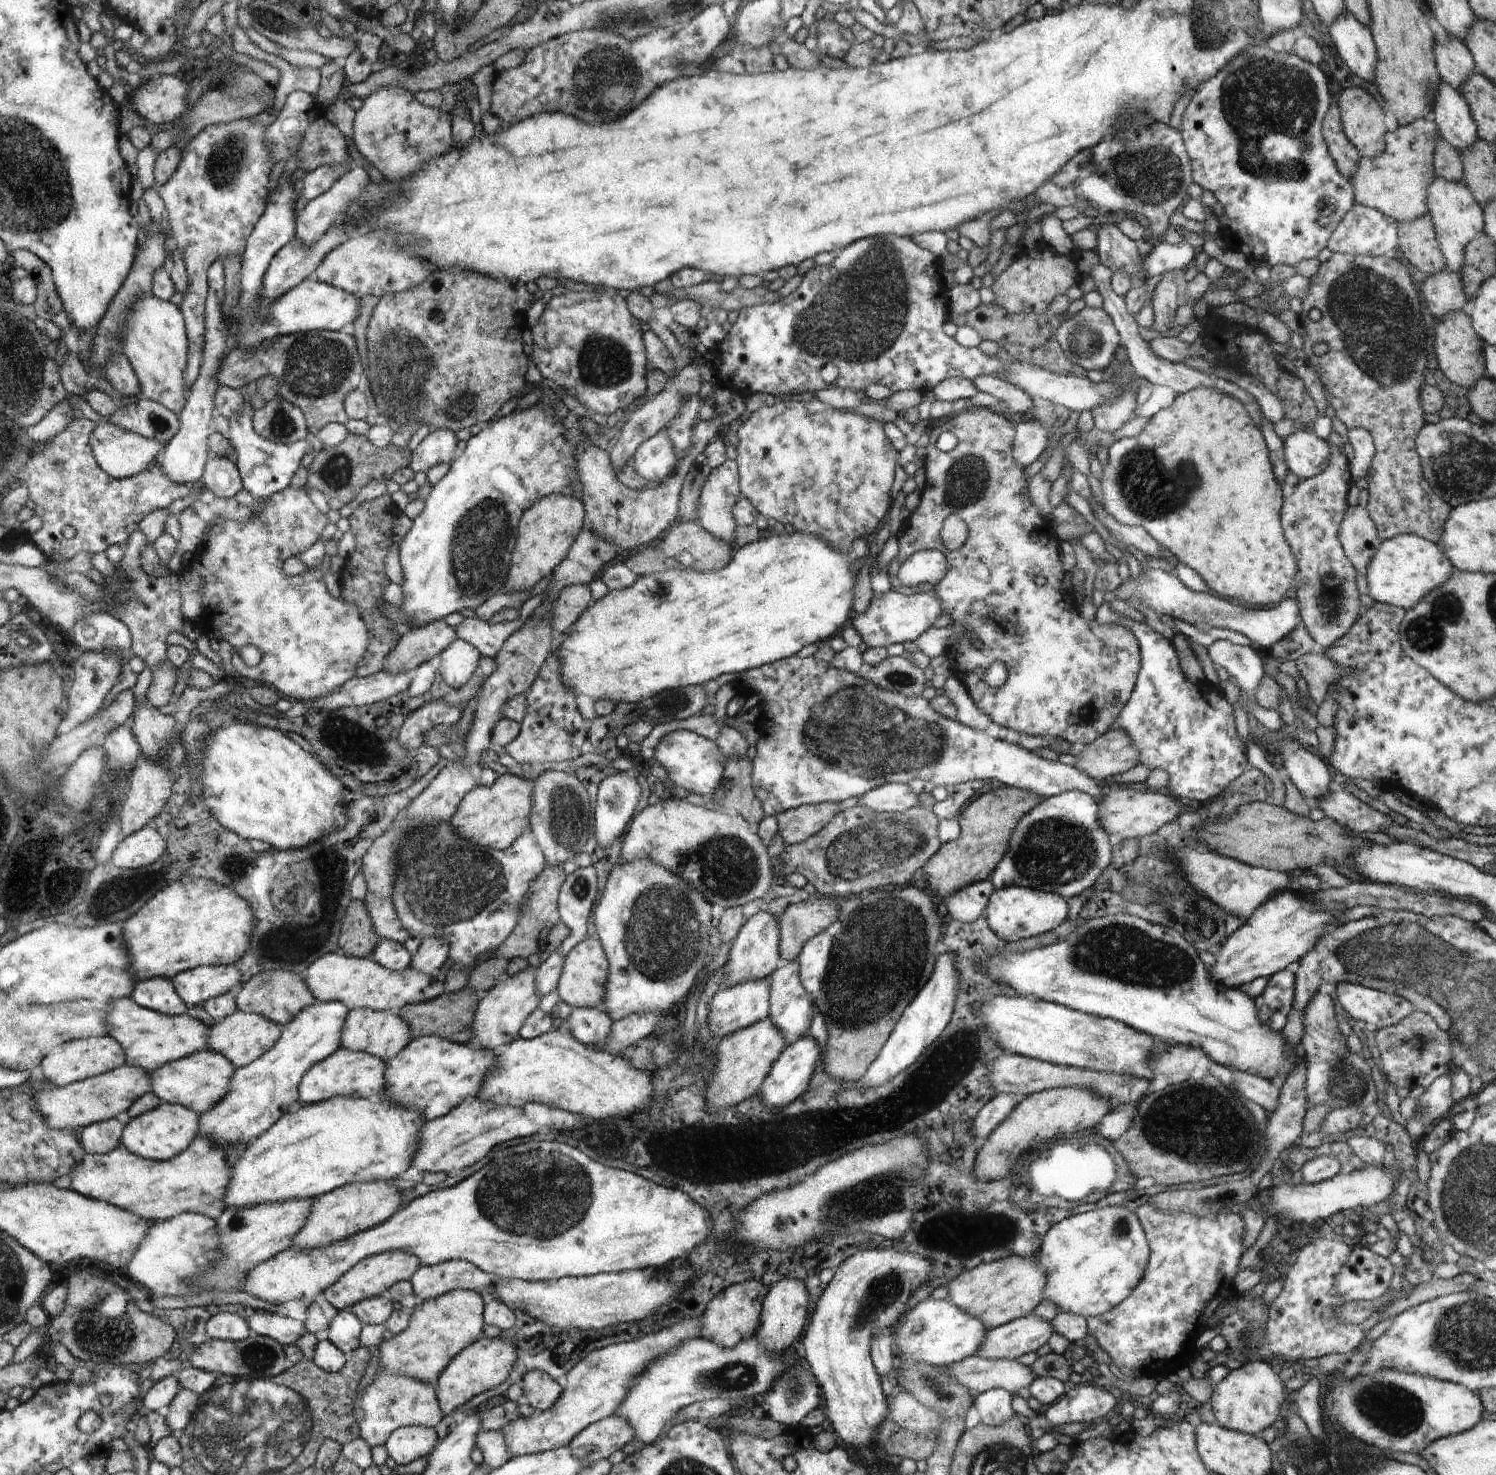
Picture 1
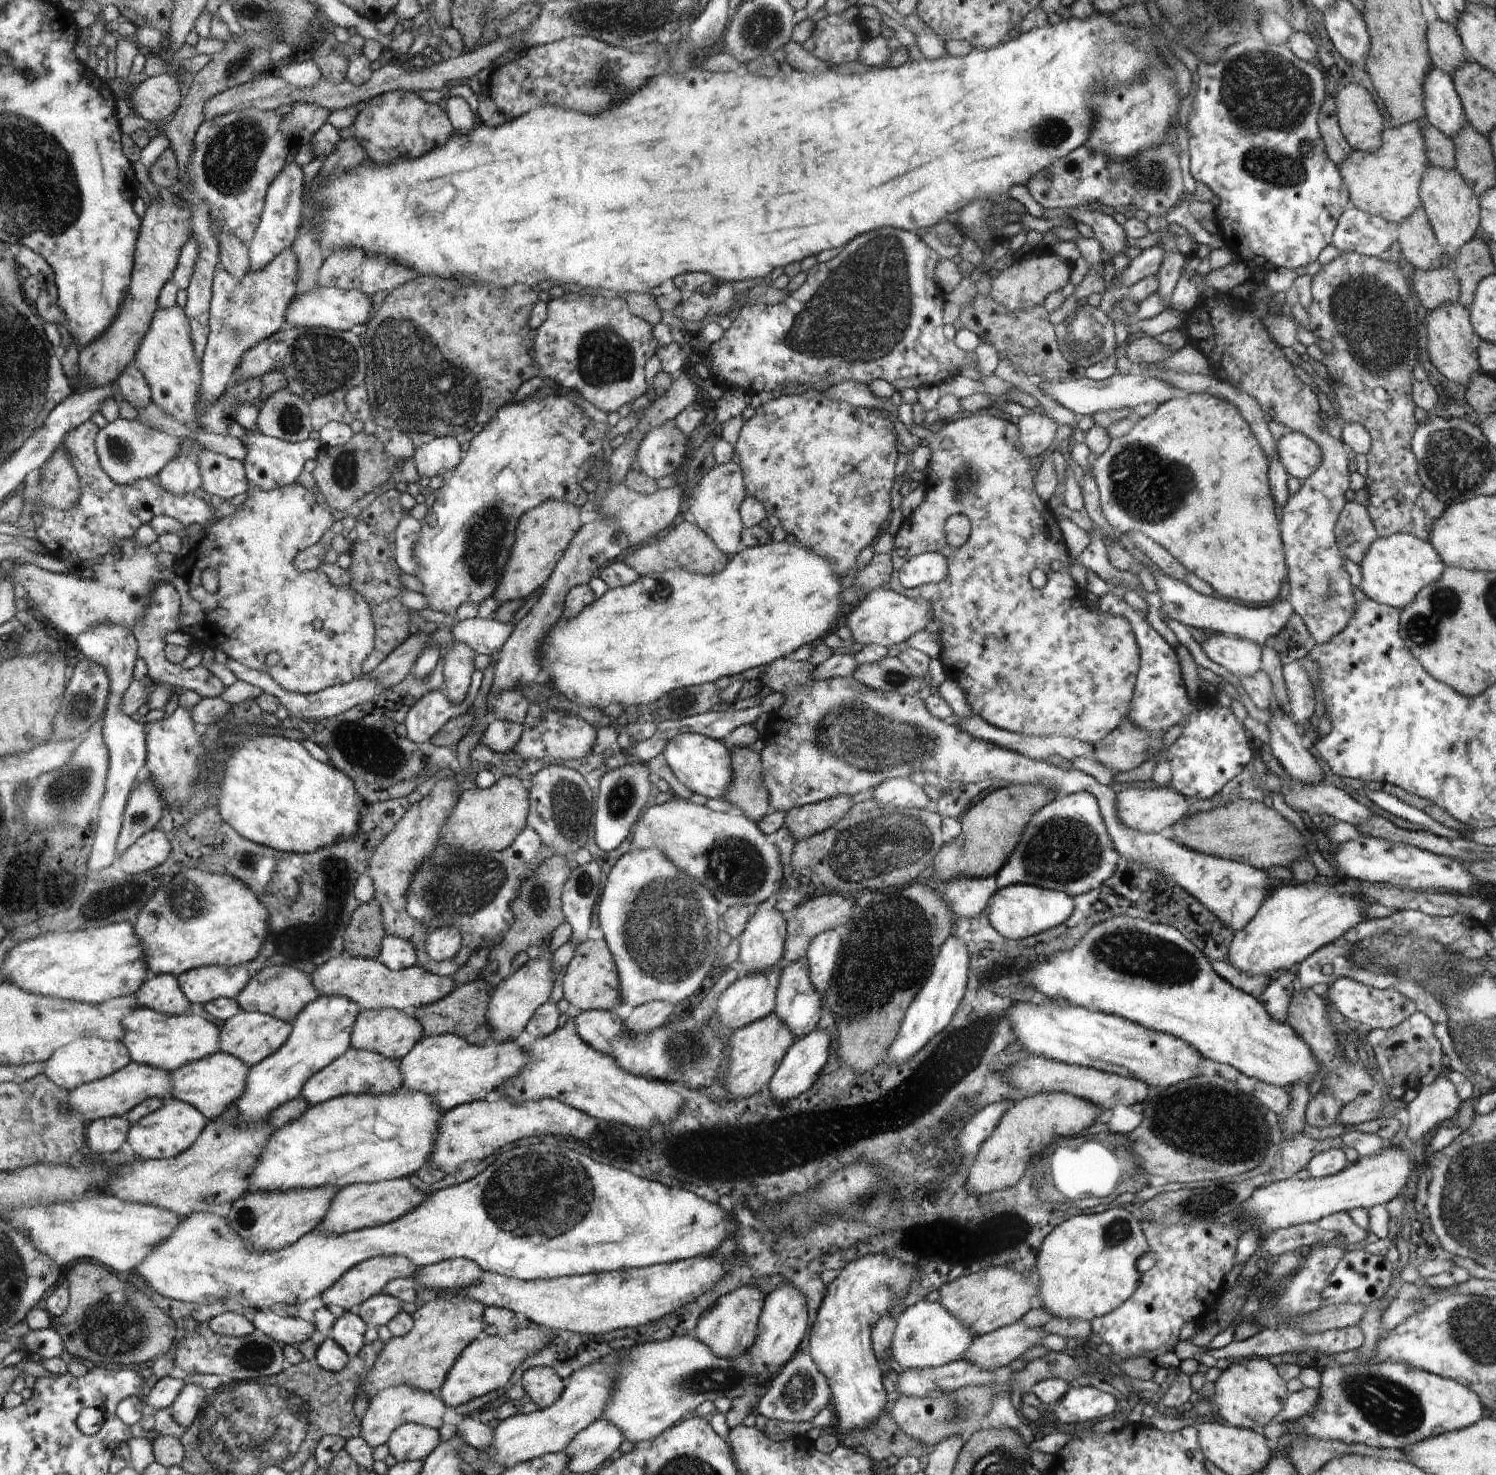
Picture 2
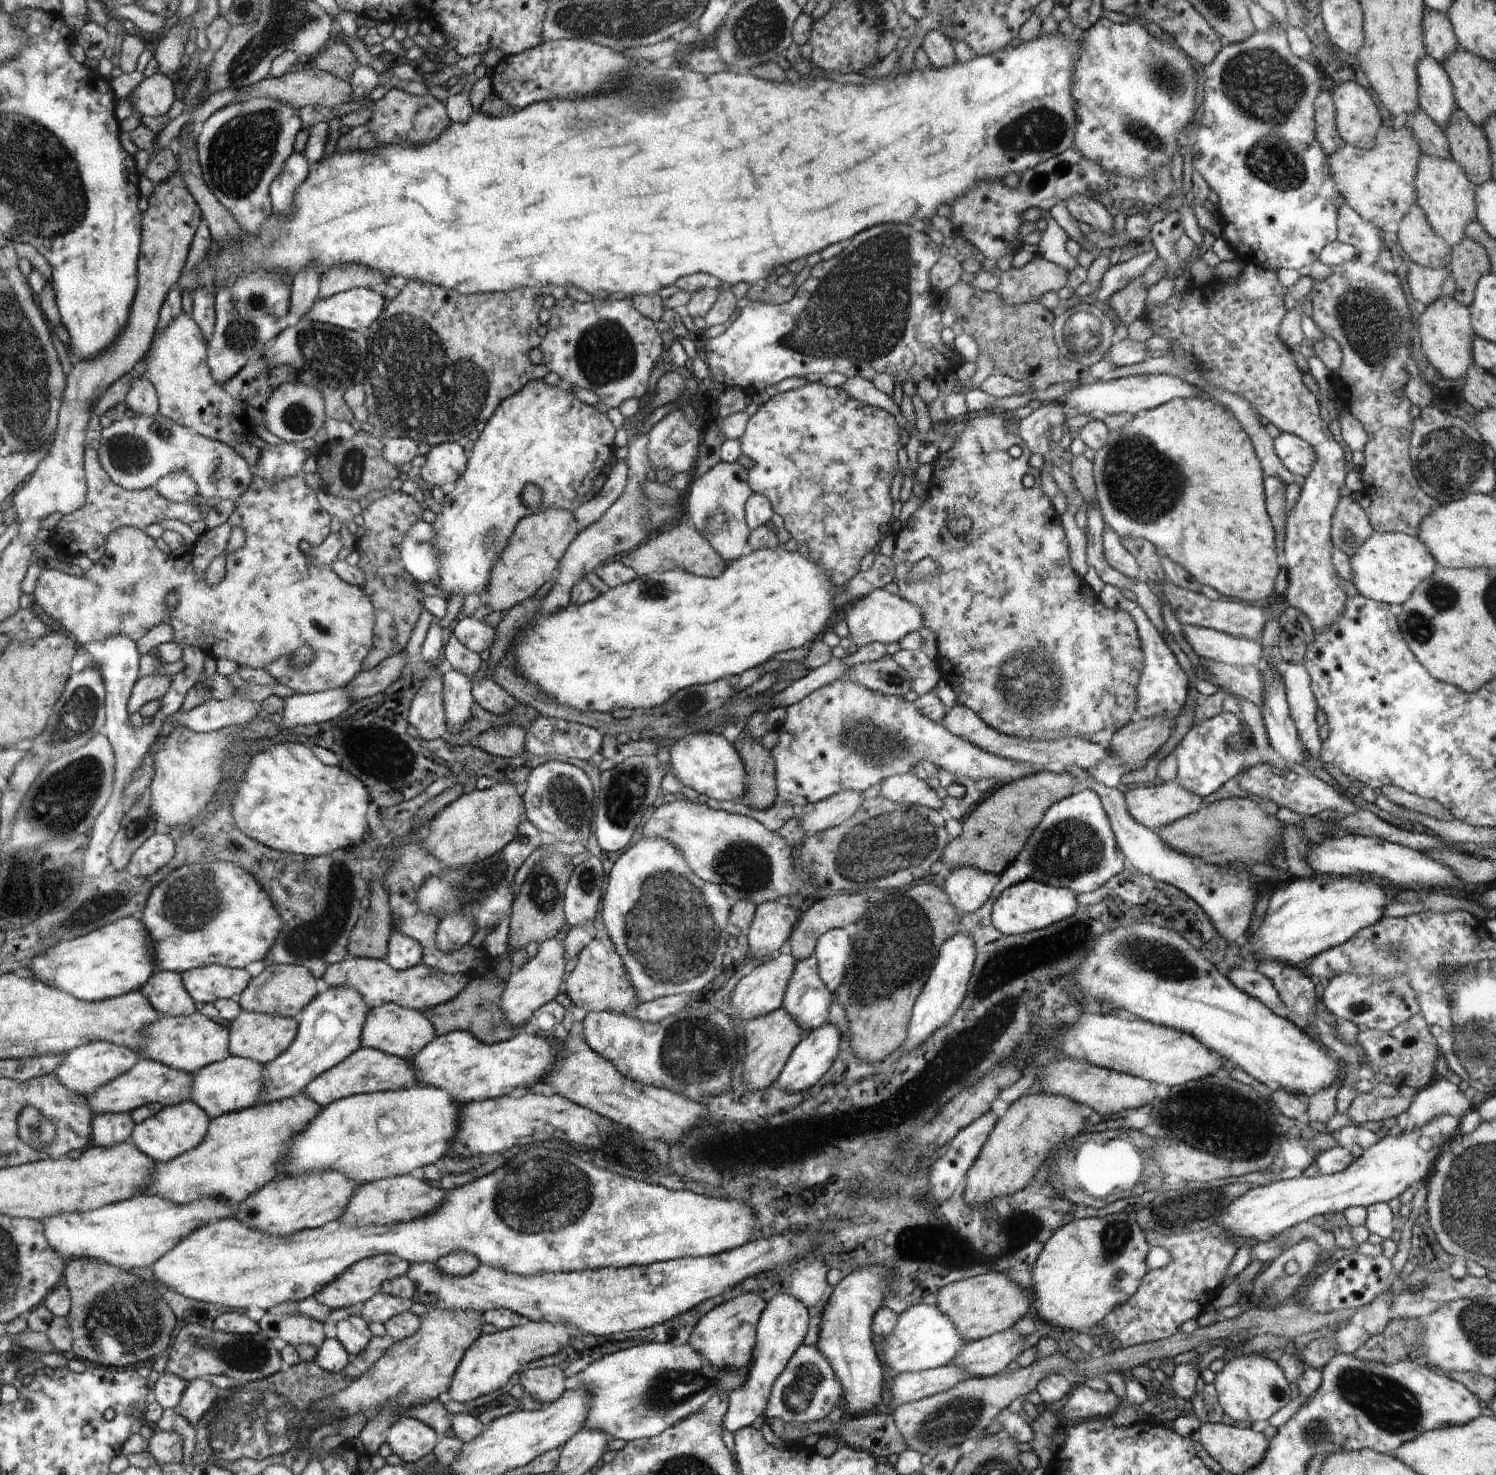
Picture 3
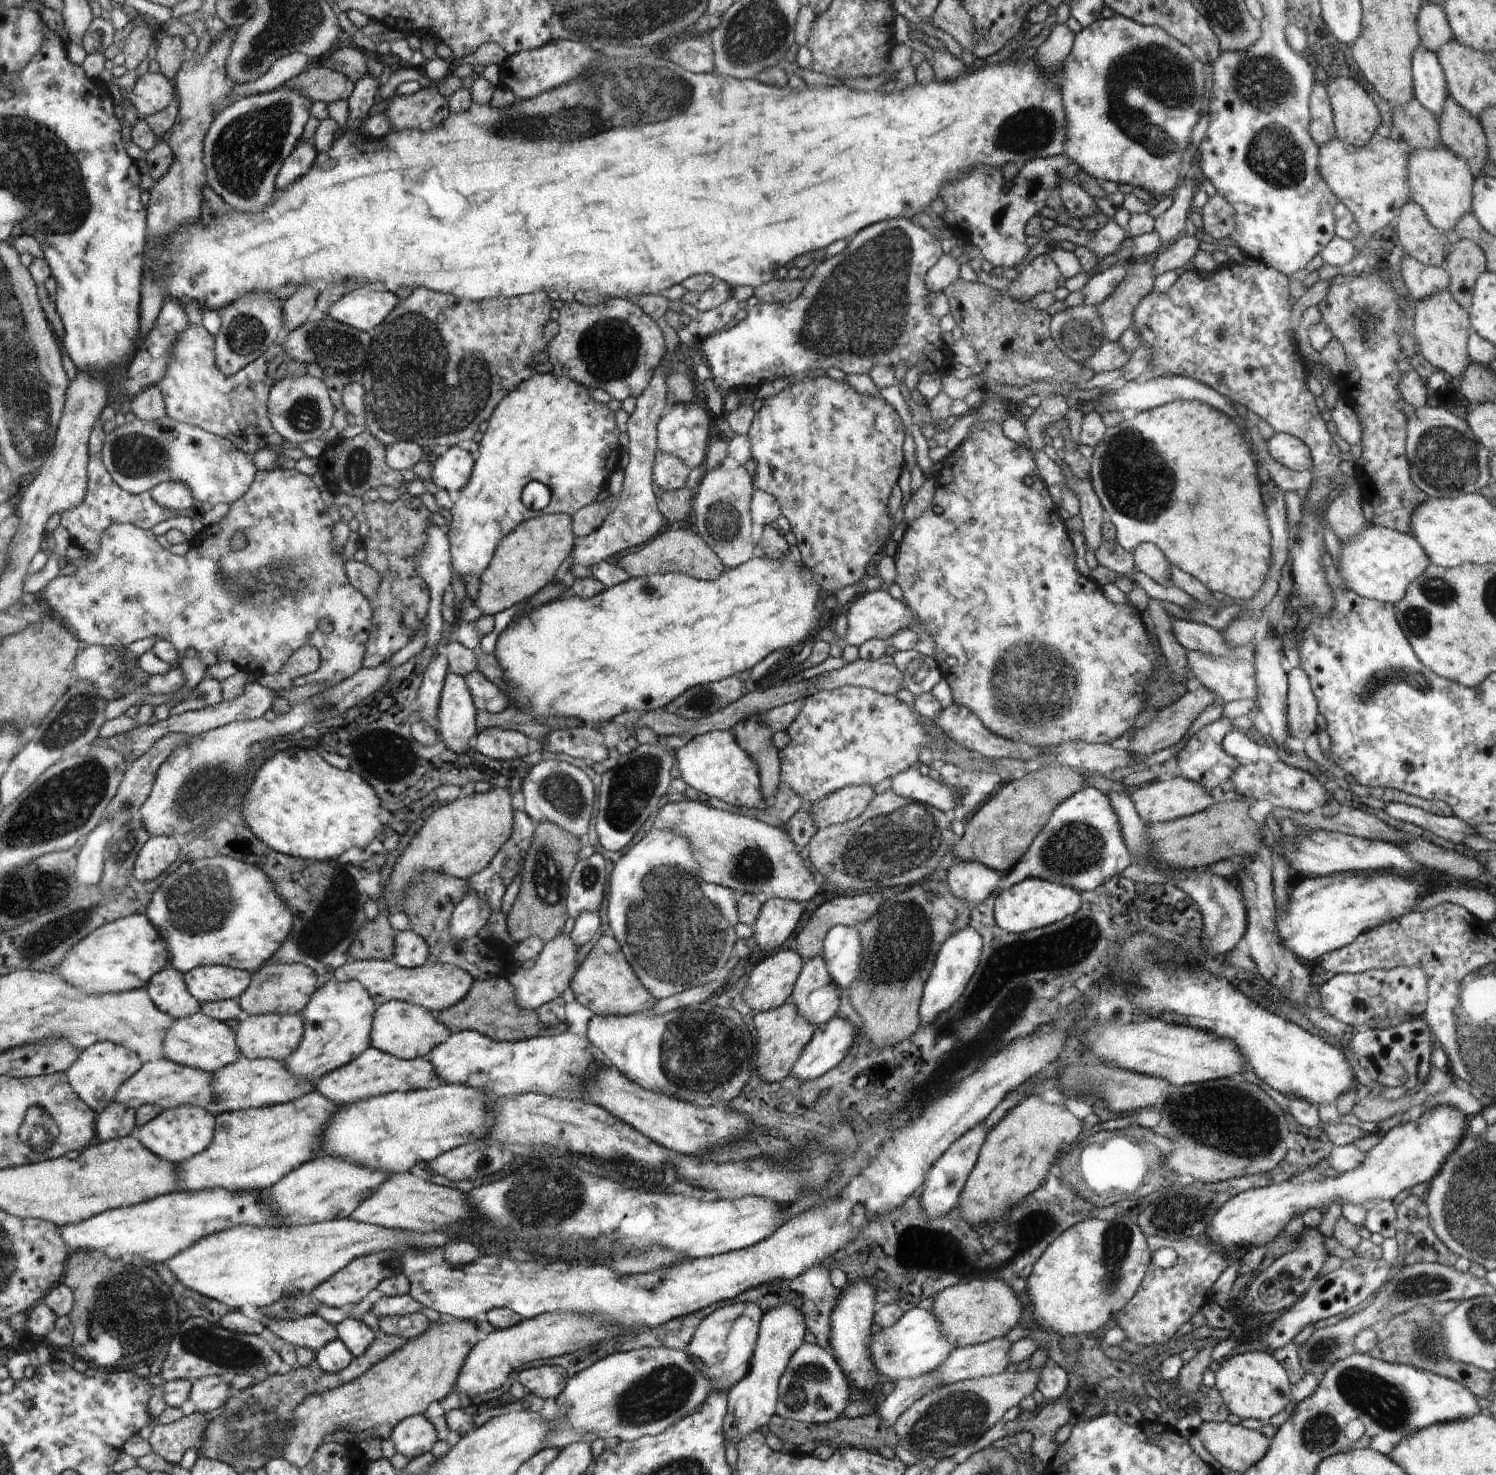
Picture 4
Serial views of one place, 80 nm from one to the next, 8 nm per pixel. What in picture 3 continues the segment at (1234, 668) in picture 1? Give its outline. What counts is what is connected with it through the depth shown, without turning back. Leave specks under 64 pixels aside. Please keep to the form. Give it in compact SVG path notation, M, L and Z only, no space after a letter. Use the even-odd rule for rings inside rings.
M1181 624L1186 642L1199 657L1243 667L1261 666L1264 662L1262 646L1252 639L1235 637L1214 629Z

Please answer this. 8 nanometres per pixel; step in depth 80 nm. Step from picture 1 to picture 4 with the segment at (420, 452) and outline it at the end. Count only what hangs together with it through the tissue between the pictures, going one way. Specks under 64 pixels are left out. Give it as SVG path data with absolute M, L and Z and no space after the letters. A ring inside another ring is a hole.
M460 446L450 447L432 462L432 481L446 491L460 492L474 474L474 466L475 462L466 450Z

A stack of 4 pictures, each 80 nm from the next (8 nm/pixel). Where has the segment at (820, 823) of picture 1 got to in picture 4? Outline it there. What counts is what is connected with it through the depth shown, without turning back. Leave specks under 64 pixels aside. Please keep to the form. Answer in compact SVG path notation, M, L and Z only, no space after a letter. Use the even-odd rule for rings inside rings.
M847 786L841 788L839 791L831 792L830 795L826 796L818 804L813 803L805 807L805 809L816 819L817 824L823 820L828 825L835 825L857 819L867 809L868 804L870 804L870 801L875 796L876 794L871 786Z

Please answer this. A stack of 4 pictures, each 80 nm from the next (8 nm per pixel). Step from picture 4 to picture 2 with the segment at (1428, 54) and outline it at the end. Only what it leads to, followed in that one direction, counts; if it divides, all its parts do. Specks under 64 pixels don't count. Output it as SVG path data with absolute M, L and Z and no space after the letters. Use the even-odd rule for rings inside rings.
M1432 66L1431 71L1426 75L1423 84L1423 105L1428 122L1450 138L1454 138L1460 127L1468 123L1462 101L1456 92L1451 76L1438 67Z

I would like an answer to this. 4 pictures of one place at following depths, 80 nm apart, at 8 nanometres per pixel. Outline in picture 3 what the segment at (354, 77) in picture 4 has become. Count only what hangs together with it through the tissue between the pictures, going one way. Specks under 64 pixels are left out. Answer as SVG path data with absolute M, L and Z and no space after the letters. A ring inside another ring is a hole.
M343 41L329 42L312 60L311 65L317 69L336 75L350 83L350 79L359 65L352 49Z

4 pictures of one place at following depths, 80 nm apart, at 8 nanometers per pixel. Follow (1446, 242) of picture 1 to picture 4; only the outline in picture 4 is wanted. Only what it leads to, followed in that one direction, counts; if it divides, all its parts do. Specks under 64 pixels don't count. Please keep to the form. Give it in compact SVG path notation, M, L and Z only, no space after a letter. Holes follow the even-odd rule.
M1438 145L1433 149L1414 149L1409 154L1407 160L1407 185L1409 188L1409 198L1422 207L1426 213L1426 218L1438 229L1445 233L1452 234L1456 223L1465 212L1471 210L1472 185L1474 176L1471 173L1468 163L1455 155L1452 149L1444 145Z

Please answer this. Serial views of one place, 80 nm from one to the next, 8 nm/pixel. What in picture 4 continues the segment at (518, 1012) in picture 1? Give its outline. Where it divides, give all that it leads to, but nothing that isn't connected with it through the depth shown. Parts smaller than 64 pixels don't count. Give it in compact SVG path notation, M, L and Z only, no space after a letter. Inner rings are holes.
M563 932L551 941L545 941L542 951L536 956L537 962L531 970L515 968L513 973L507 976L515 988L517 1003L523 1009L536 1011L543 1004L560 997L570 986L571 980L575 978L576 971L579 970L580 965L576 957L579 949L580 946L572 940L572 937Z

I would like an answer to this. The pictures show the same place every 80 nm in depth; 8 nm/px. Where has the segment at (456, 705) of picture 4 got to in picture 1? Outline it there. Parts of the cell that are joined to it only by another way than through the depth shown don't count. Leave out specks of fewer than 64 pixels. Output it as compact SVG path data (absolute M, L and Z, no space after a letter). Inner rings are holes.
M454 639L441 653L441 666L438 672L451 686L462 688L478 670L481 654L464 639Z

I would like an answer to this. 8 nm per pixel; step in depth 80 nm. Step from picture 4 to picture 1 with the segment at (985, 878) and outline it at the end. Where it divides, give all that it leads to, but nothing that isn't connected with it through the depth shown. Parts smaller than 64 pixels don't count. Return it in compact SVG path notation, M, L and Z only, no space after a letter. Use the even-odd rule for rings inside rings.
M990 879L969 884L947 896L947 917L960 922L974 922L984 916L995 886Z

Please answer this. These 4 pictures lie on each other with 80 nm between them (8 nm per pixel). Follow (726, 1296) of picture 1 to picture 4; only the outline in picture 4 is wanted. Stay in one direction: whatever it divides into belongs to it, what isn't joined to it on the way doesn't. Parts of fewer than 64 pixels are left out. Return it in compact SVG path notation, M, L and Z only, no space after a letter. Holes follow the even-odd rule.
M738 1299L728 1306L717 1308L700 1321L685 1352L690 1354L697 1368L711 1378L714 1390L729 1391L747 1375L755 1342L759 1338L759 1322L762 1317L759 1304L742 1303Z

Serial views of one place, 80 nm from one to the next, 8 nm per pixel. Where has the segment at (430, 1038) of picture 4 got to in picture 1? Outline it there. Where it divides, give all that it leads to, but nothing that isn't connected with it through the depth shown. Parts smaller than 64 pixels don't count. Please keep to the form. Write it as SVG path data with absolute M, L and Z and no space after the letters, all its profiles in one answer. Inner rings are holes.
M359 1008L351 1009L349 1013L341 1046L352 1051L367 1052L387 1061L394 1059L411 1040L412 1028L397 1013Z

